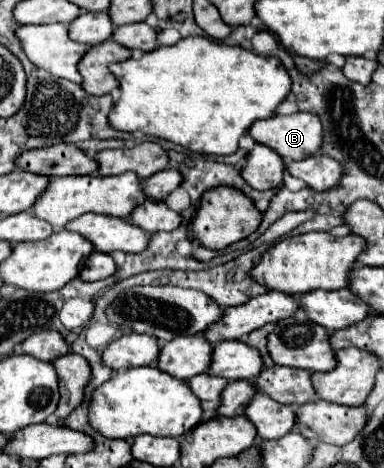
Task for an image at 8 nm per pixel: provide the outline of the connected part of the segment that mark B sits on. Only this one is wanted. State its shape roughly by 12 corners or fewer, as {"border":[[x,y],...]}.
{"border":[[314,113],[254,121],[248,133],[282,159],[320,151]]}

